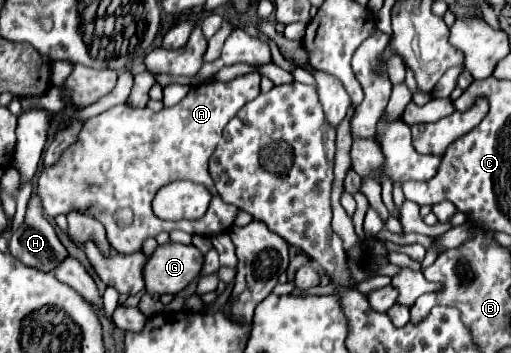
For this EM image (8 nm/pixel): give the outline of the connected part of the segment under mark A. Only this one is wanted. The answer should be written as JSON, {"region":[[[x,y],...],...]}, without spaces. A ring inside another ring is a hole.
{"region":[[[250,72],[244,76],[238,76],[228,82],[204,82],[194,88],[190,88],[188,96],[172,106],[172,108],[162,108],[160,112],[152,112],[150,108],[132,108],[128,104],[114,106],[90,120],[84,122],[78,142],[72,144],[60,158],[60,162],[52,168],[44,168],[38,180],[38,198],[42,200],[42,208],[48,216],[58,216],[58,214],[68,214],[72,208],[92,214],[98,218],[106,232],[110,246],[122,254],[132,254],[142,248],[142,242],[146,238],[154,238],[160,232],[170,232],[172,228],[184,230],[188,234],[202,234],[202,236],[216,236],[228,228],[232,228],[240,208],[222,202],[218,196],[214,182],[208,174],[208,160],[218,146],[222,138],[222,130],[230,118],[238,114],[238,110],[254,100],[260,94],[260,74]],[[172,180],[192,180],[196,184],[206,184],[206,188],[212,194],[210,206],[206,214],[198,220],[180,220],[180,222],[168,222],[168,220],[158,220],[158,216],[152,212],[152,200],[158,188]]]}

